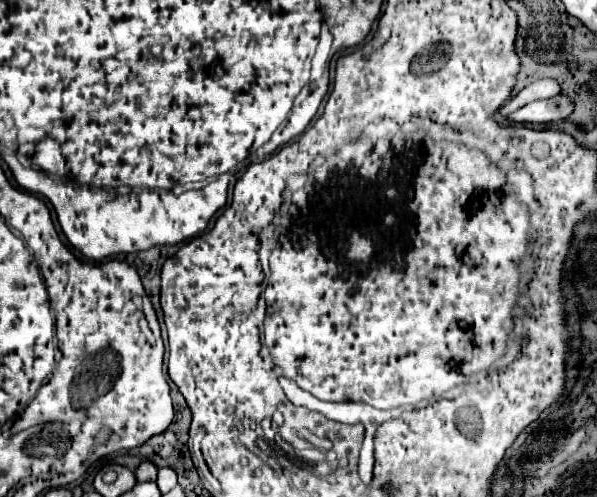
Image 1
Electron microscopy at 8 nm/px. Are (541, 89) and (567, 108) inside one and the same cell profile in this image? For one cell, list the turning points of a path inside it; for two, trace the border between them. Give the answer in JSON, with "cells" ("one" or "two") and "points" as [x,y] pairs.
{"cells":"two","points":[[506,117],[531,102],[553,98],[553,96],[558,96],[560,93]]}

